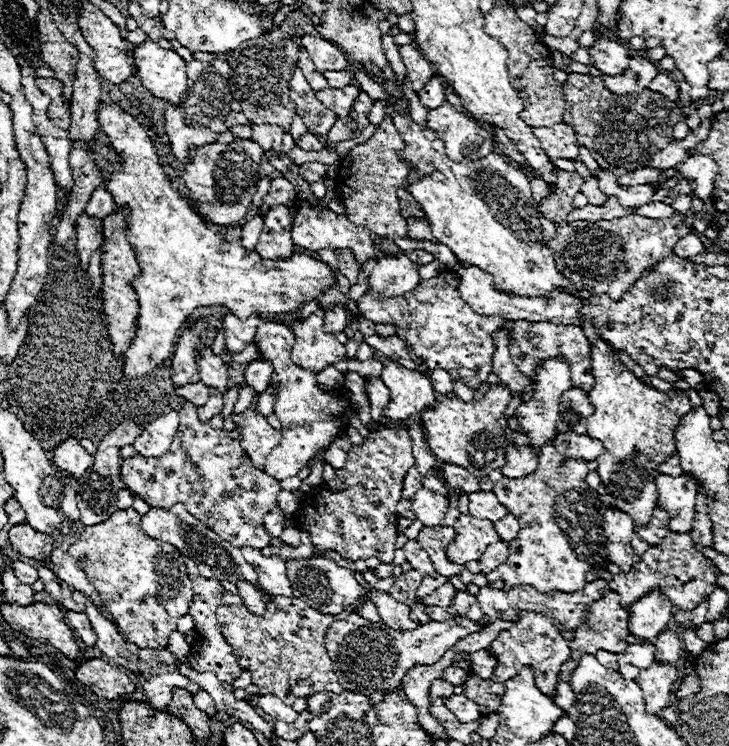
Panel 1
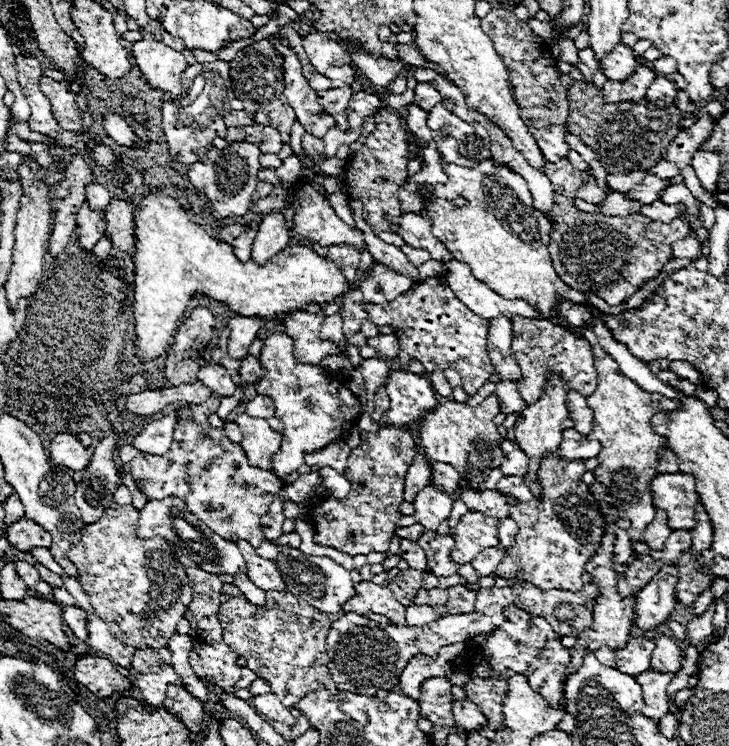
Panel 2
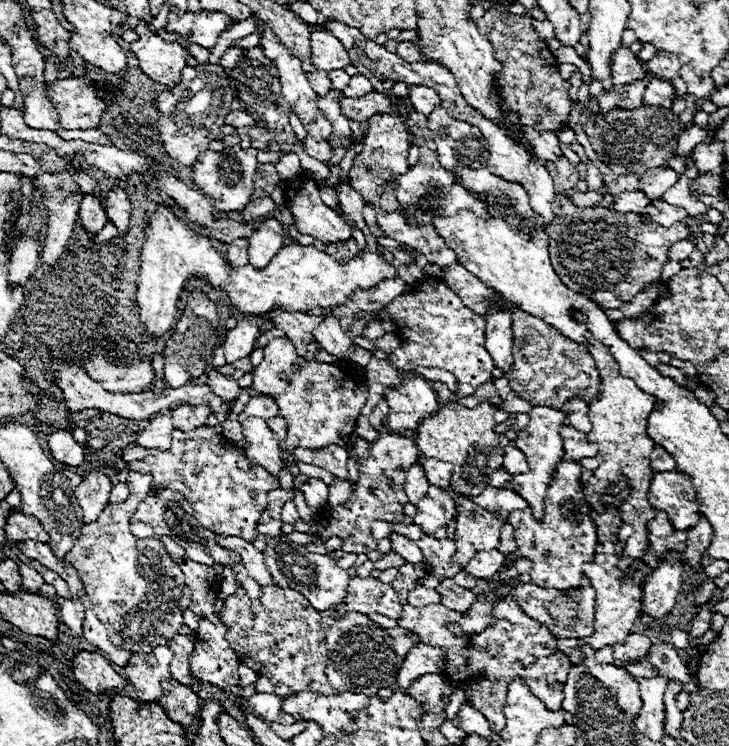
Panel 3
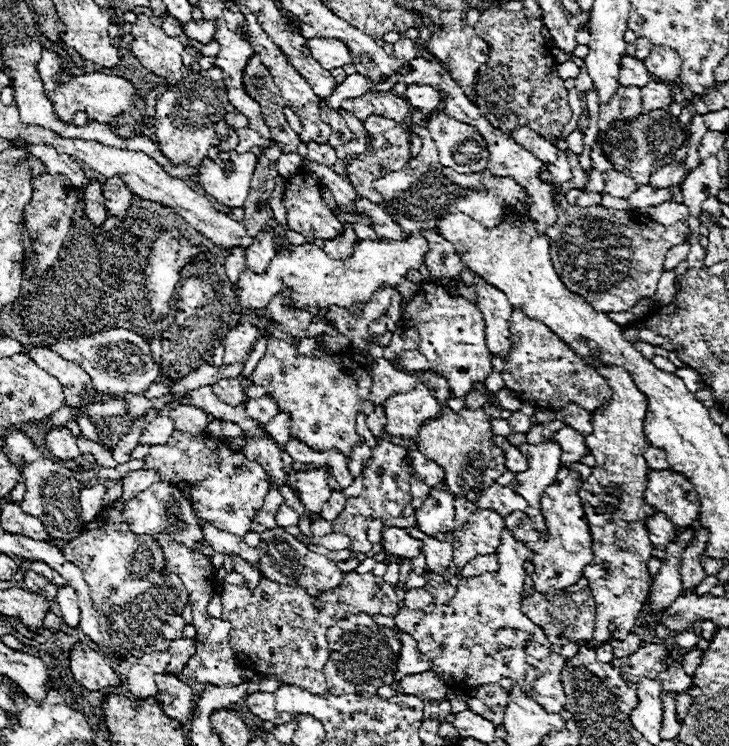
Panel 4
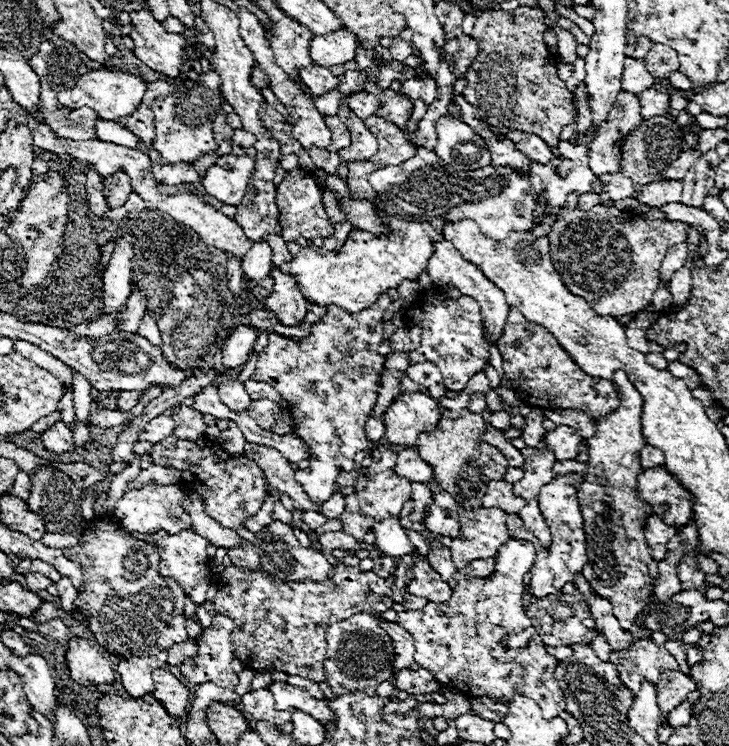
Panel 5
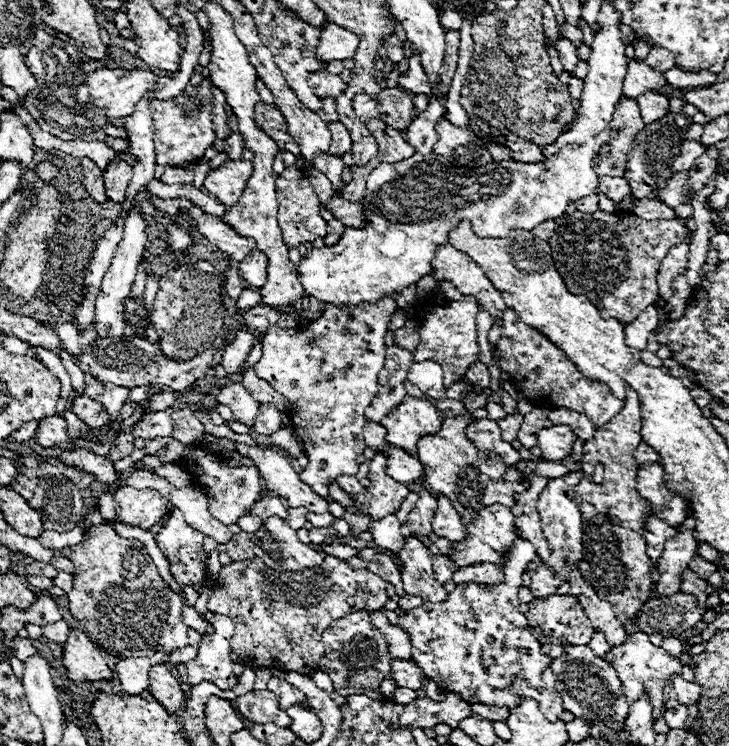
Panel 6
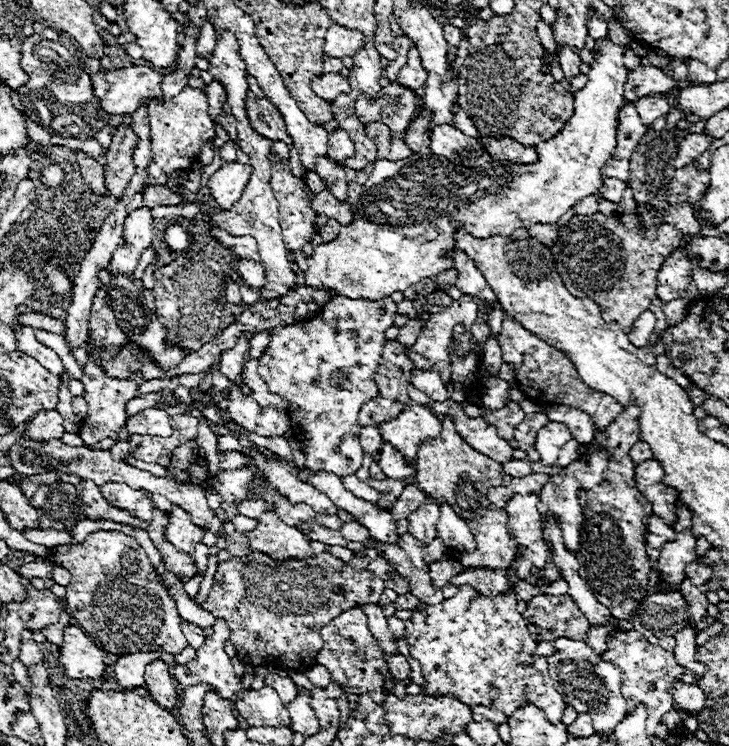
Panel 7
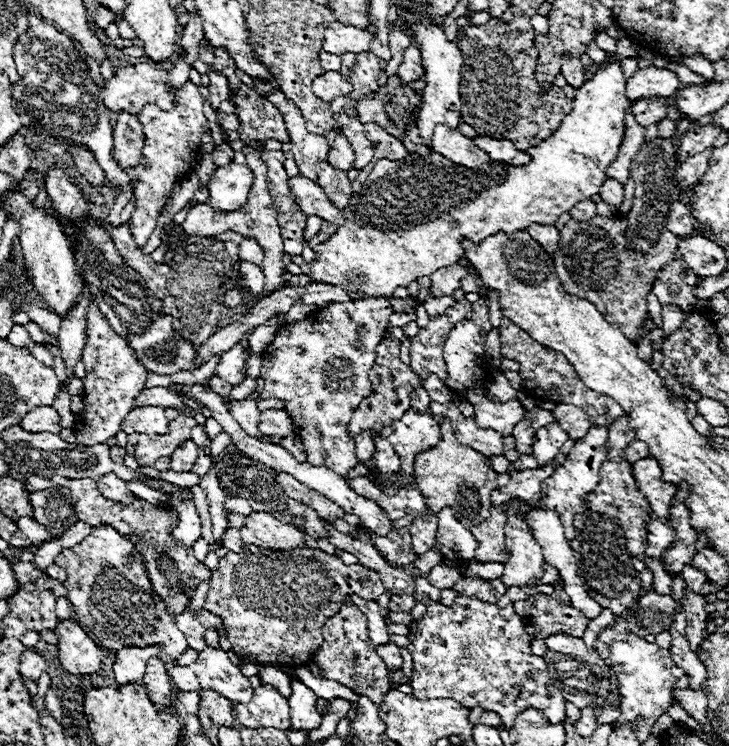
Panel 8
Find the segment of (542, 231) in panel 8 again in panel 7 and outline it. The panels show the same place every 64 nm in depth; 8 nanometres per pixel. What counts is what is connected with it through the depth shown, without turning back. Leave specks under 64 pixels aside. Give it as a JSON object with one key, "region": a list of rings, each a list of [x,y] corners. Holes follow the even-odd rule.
{"region":[[[534,224],[532,228],[528,228],[528,232],[530,232],[530,236],[538,238],[544,246],[550,248],[558,236],[558,226],[556,224]]]}

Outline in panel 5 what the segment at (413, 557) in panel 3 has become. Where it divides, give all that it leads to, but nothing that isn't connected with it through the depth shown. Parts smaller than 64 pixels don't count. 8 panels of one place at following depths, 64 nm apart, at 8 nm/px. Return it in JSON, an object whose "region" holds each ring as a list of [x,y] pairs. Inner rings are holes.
{"region":[[[386,518],[374,526],[376,546],[390,556],[406,556],[414,552],[414,544],[406,536],[406,530],[398,524],[396,518]]]}

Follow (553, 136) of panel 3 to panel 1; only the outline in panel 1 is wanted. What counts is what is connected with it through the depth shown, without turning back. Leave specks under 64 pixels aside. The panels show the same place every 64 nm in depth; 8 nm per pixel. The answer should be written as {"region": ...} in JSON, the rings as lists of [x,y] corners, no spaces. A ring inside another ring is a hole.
{"region":[[[560,122],[554,126],[532,128],[542,148],[548,152],[548,158],[568,158],[574,160],[580,154],[580,142],[576,140],[576,132],[572,124]]]}

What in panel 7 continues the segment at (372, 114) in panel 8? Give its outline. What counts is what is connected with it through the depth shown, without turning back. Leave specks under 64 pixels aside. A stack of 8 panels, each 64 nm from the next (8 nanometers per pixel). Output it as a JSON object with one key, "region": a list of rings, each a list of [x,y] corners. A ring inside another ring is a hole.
{"region":[[[398,82],[388,84],[382,88],[374,98],[370,96],[358,96],[356,98],[356,114],[358,118],[368,124],[368,122],[382,122],[392,132],[402,134],[406,132],[408,124],[418,112],[416,106],[416,94]]]}

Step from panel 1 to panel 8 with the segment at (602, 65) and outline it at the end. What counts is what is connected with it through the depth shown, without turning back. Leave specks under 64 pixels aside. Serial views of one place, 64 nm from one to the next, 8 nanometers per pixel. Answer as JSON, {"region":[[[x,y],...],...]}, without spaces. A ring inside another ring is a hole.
{"region":[[[644,68],[636,70],[632,78],[626,82],[626,96],[628,100],[640,100],[640,98],[654,98],[654,96],[672,96],[680,88],[680,80],[672,70],[666,68]]]}

